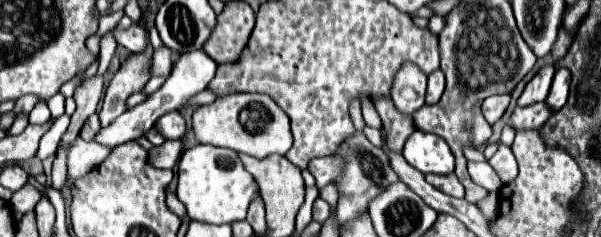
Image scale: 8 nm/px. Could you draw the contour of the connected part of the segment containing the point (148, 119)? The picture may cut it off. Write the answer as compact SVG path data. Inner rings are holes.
M192 50L192 52L180 54L178 62L174 64L174 68L172 68L170 76L166 78L166 82L162 84L162 88L158 88L154 94L150 94L142 104L126 110L110 126L102 128L100 136L96 136L96 142L104 144L104 146L118 146L118 144L124 144L124 142L130 142L130 140L136 140L136 138L144 136L147 131L154 127L156 121L164 112L180 110L182 106L186 106L190 102L192 96L196 96L198 92L208 88L208 84L216 76L216 68L218 68L218 64L204 50Z

